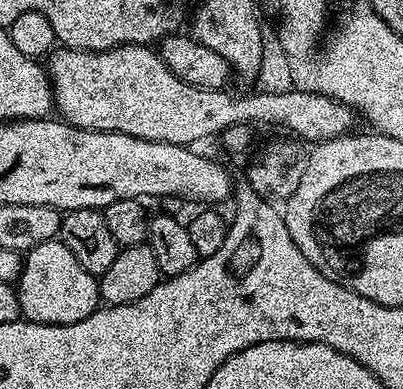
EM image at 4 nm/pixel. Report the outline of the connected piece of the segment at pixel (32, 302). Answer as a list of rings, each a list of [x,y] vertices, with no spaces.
[[[58,237],[49,241],[41,241],[41,245],[31,248],[23,256],[23,268],[17,280],[17,290],[21,303],[21,316],[28,323],[56,323],[57,325],[73,325],[77,321],[85,321],[94,311],[99,310],[99,281],[89,269],[81,266],[81,261],[69,253],[69,249]]]

